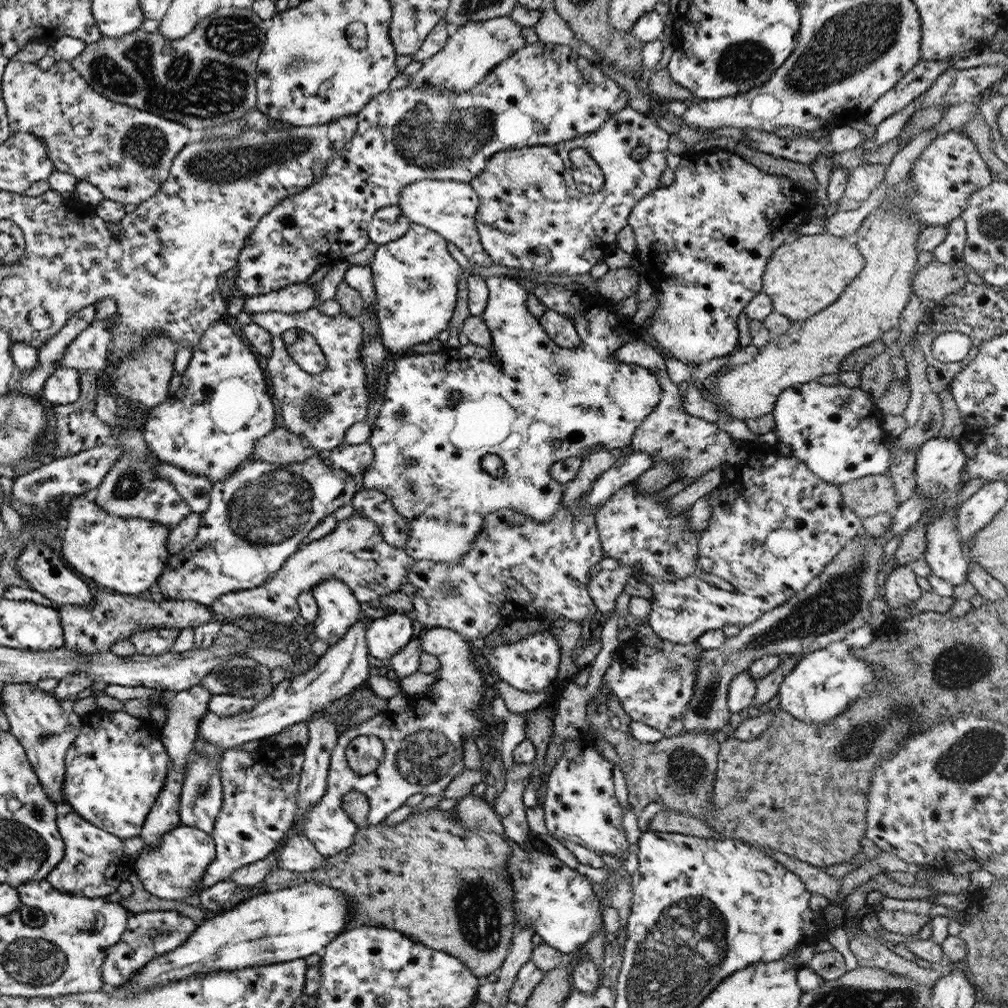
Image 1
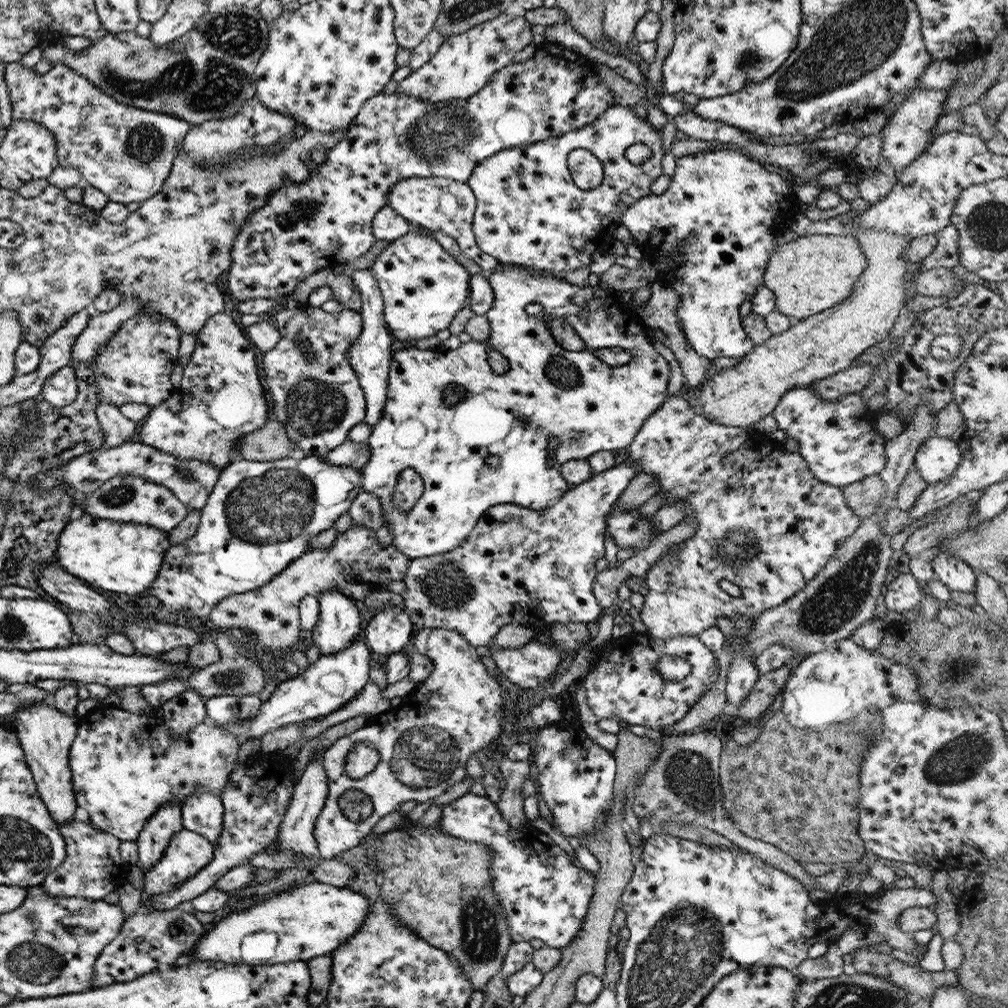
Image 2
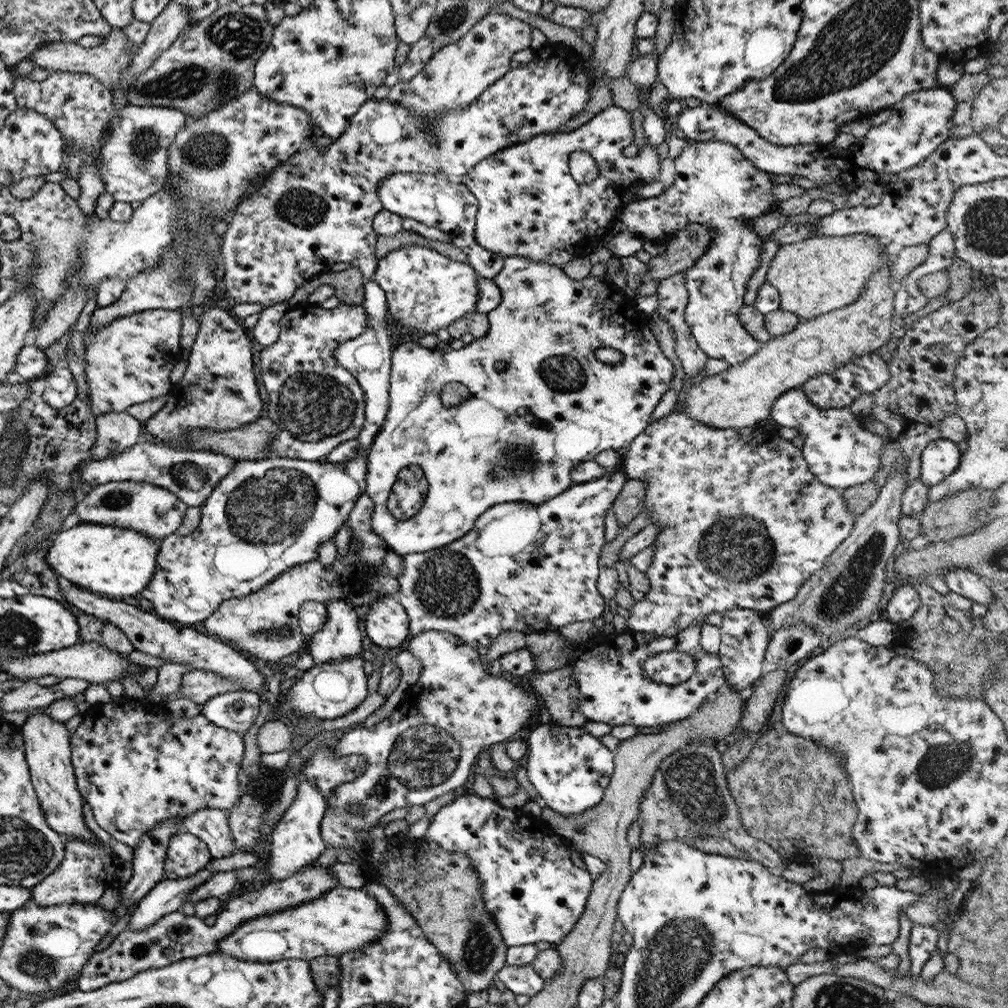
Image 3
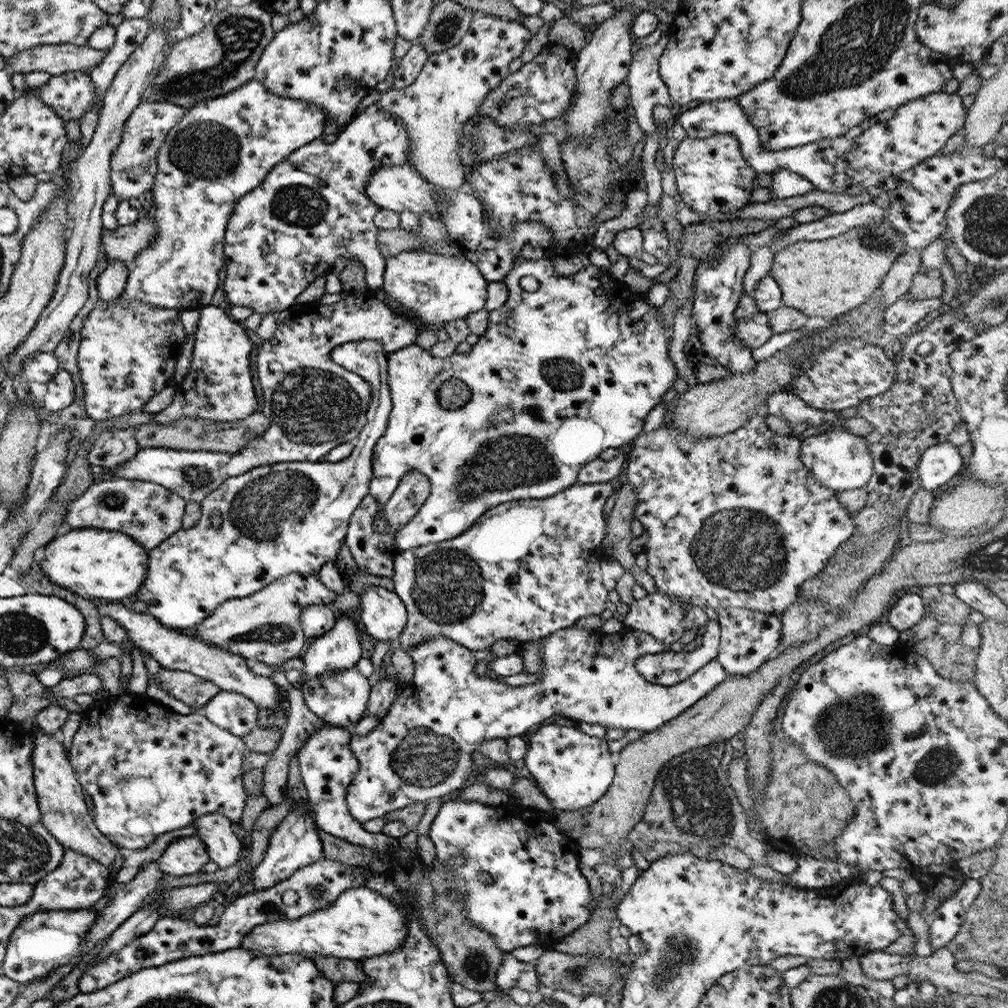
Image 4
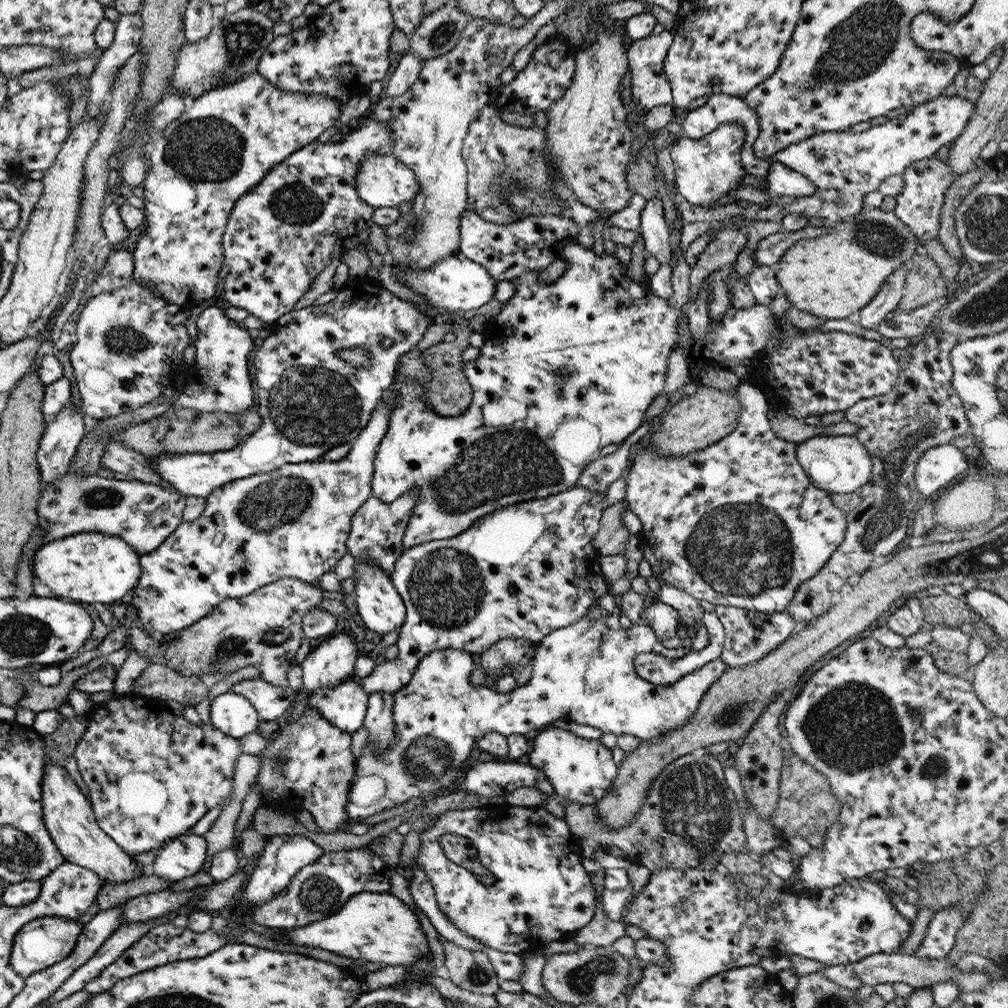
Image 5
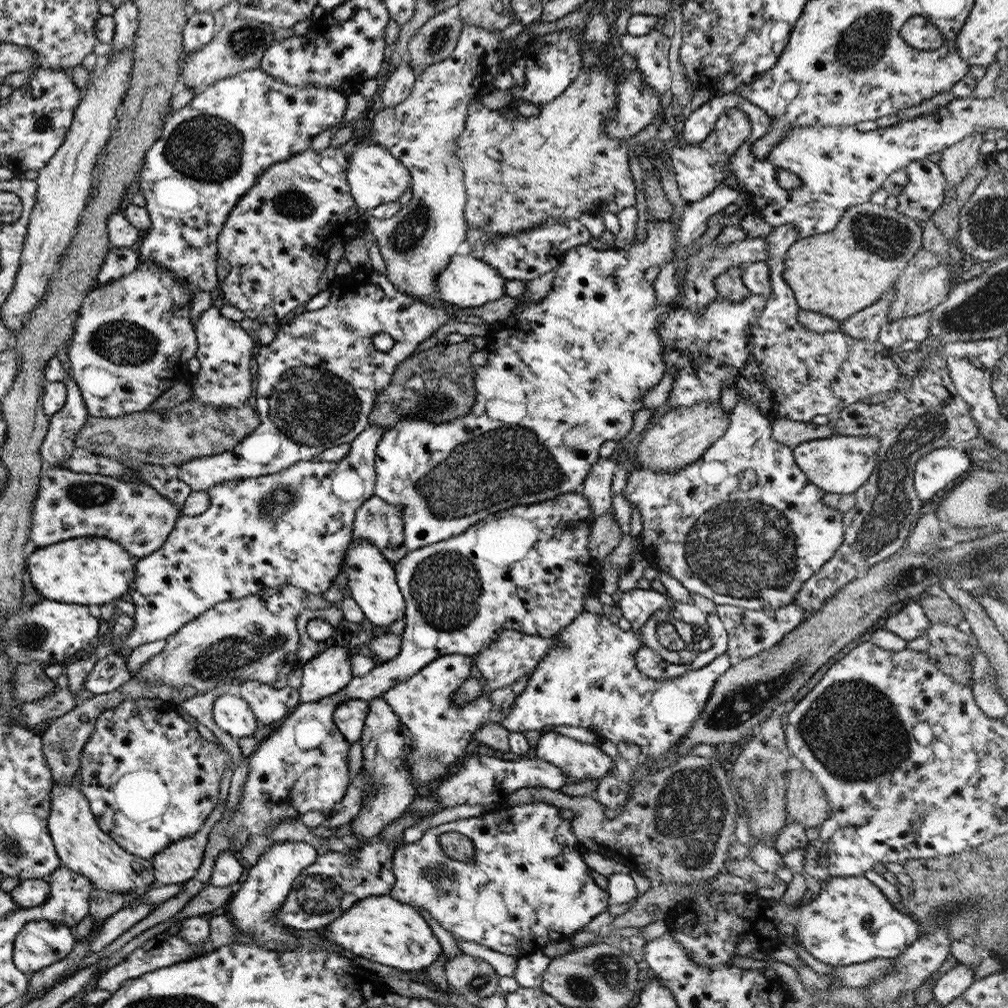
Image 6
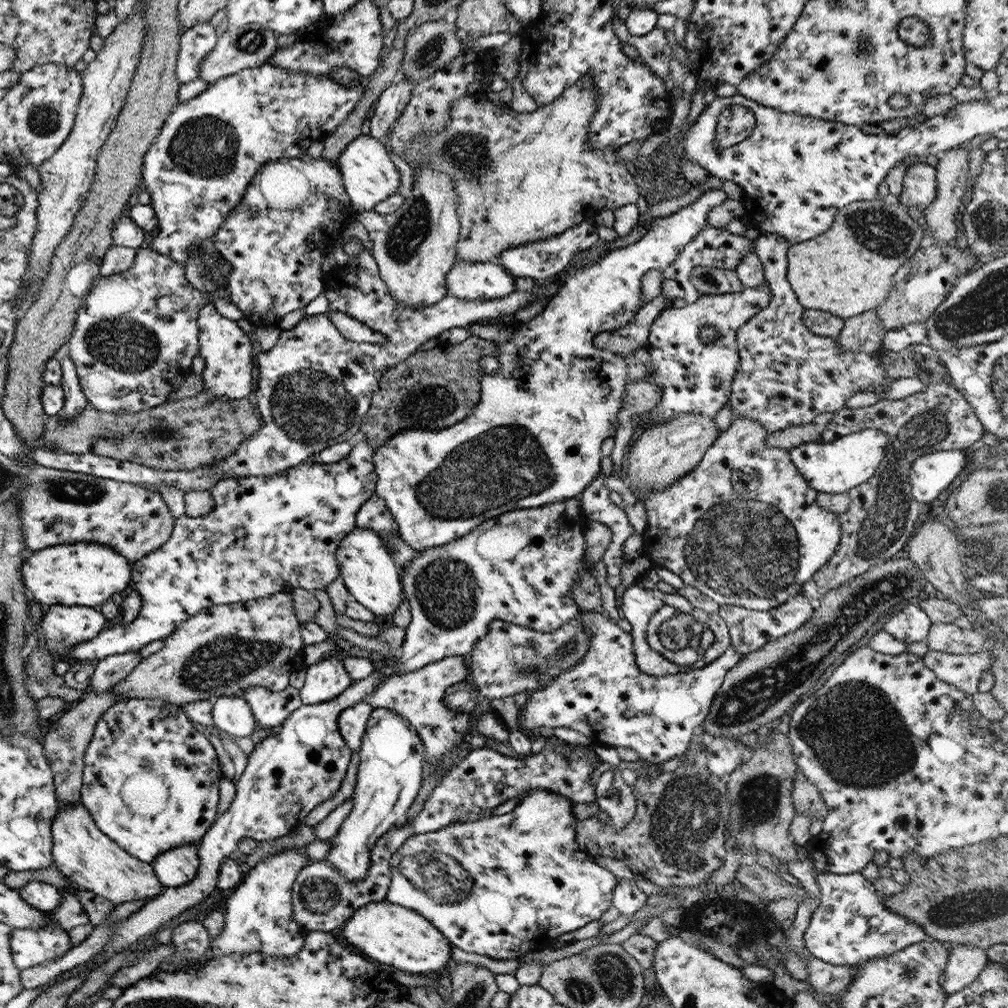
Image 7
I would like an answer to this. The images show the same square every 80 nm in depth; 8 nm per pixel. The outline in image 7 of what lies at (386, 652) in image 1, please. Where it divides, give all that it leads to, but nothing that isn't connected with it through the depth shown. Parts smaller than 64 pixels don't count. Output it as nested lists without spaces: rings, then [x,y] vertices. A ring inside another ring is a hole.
[[[353,526],[337,545],[335,558],[338,577],[348,593],[379,620],[388,621],[402,603],[402,590],[398,570],[379,535],[368,528]]]

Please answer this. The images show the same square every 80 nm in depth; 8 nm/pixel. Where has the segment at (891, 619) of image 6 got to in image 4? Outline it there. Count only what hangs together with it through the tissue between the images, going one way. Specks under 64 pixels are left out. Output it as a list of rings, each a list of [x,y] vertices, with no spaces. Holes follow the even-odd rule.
[[[903,594],[889,608],[886,623],[897,632],[911,630],[923,616],[921,598],[917,594]]]

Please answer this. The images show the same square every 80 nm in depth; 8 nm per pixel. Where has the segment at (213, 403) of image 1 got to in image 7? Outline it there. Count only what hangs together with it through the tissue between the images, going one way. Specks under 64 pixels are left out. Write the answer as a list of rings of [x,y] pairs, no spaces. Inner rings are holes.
[[[212,303],[201,307],[196,325],[198,328],[198,355],[204,362],[200,373],[202,390],[213,396],[227,397],[231,400],[246,398],[251,392],[251,343],[246,333],[241,331],[235,321],[221,316]]]

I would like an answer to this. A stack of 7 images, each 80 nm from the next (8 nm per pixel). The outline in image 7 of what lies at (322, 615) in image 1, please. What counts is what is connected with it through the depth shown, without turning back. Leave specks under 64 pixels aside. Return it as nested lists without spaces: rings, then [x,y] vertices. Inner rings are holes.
[[[333,652],[319,662],[305,666],[303,685],[298,690],[302,705],[316,705],[340,695],[351,683],[341,658]]]

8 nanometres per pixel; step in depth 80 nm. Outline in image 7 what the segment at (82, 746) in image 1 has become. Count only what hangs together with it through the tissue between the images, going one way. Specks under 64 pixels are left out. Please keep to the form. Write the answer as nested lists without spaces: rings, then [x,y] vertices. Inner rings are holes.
[[[125,699],[117,701],[114,706],[107,708],[99,716],[99,720],[95,723],[92,737],[84,748],[83,764],[82,781],[79,789],[80,803],[87,809],[95,826],[105,836],[108,836],[127,854],[138,858],[140,861],[150,864],[158,854],[165,853],[166,850],[174,849],[179,845],[193,845],[193,843],[198,843],[203,834],[207,832],[210,824],[215,820],[213,816],[215,816],[218,801],[217,787],[219,786],[219,780],[222,778],[215,749],[213,749],[213,746],[209,743],[207,736],[204,735],[200,727],[193,724],[187,715],[181,711],[179,706],[165,702],[163,699]]]

